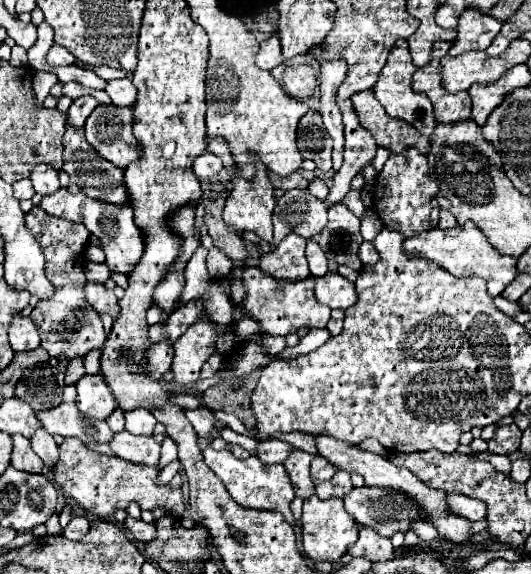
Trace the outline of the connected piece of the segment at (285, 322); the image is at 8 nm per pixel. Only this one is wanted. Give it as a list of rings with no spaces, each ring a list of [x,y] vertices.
[[[246,267],[242,273],[244,287],[246,287],[246,299],[244,307],[248,309],[250,317],[256,317],[260,321],[262,331],[270,335],[288,335],[296,333],[300,327],[326,327],[331,311],[326,305],[318,303],[312,293],[312,279],[304,281],[276,281],[274,277],[268,277],[258,267]]]

